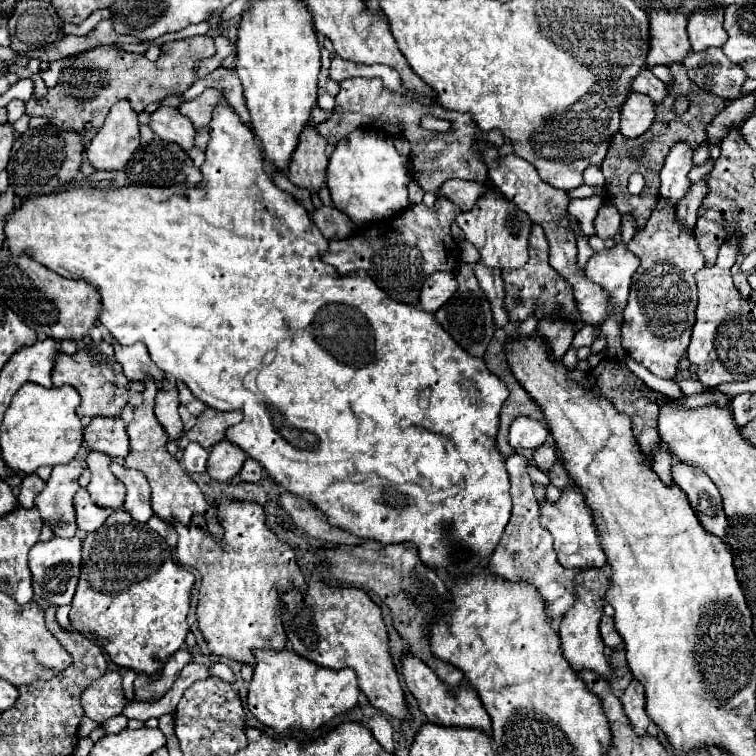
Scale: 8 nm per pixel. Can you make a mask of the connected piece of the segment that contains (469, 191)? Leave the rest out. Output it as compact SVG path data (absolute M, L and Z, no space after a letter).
M447 180L439 188L439 196L445 196L447 200L455 202L463 212L473 208L473 204L479 200L479 196L487 190L485 184L467 182L467 180Z

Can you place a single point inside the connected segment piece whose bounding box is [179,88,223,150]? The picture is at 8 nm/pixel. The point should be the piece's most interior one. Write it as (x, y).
(198, 110)

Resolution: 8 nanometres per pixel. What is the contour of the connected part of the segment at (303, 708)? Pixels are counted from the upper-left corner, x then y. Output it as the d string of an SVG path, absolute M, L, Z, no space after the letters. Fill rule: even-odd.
M283 648L283 650L255 650L255 658L257 658L257 666L253 672L253 680L249 684L247 708L261 724L271 728L273 732L285 734L287 730L293 730L293 728L297 728L301 732L311 732L311 730L317 730L321 724L329 722L333 716L343 714L343 712L357 706L359 688L357 688L357 676L351 668L327 670L327 668L315 666L307 658L295 654L293 650L287 650L287 648Z

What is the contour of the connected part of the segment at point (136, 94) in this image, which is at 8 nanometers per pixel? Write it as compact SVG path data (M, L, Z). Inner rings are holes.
M193 36L193 38L185 38L185 40L177 40L177 42L167 42L161 46L161 54L155 62L147 60L143 54L129 54L129 52L117 50L113 46L91 48L87 52L79 52L75 56L75 62L67 64L61 70L57 86L49 88L45 96L37 98L33 94L31 100L25 102L25 114L27 116L47 116L53 126L57 126L61 130L75 130L77 134L81 134L83 148L87 148L91 138L103 126L105 116L115 102L129 100L131 108L135 112L143 112L143 108L151 102L161 102L169 94L183 94L195 82L195 70L193 70L195 62L203 60L203 58L211 58L211 56L215 56L215 46L213 46L213 38L209 38L209 36Z

